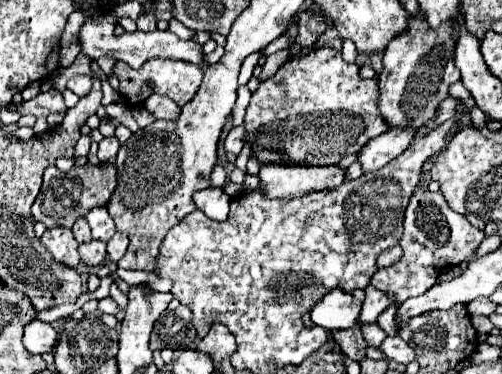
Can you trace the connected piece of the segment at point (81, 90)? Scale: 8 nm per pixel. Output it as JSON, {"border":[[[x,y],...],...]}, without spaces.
{"border":[[[73,76],[69,82],[67,82],[67,88],[71,92],[75,92],[77,96],[85,96],[89,90],[91,90],[91,78],[89,76]]]}

